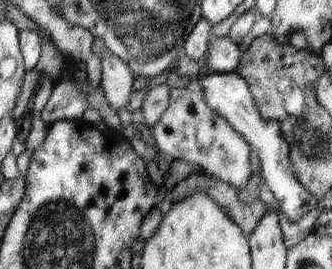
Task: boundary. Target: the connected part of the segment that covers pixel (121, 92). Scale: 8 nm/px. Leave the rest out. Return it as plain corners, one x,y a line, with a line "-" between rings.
105,49
100,56
102,75
97,83
103,88
104,95
111,108
119,113
120,108
127,109
131,98
134,77
128,63
111,51

